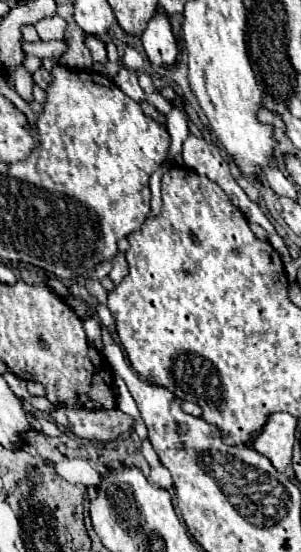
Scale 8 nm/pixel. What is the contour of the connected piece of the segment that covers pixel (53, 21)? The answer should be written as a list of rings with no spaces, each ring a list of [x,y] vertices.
[[[51,16],[51,18],[39,20],[39,22],[35,24],[35,28],[37,28],[39,38],[41,38],[43,42],[47,42],[47,40],[63,40],[67,22],[65,22],[61,16]]]

